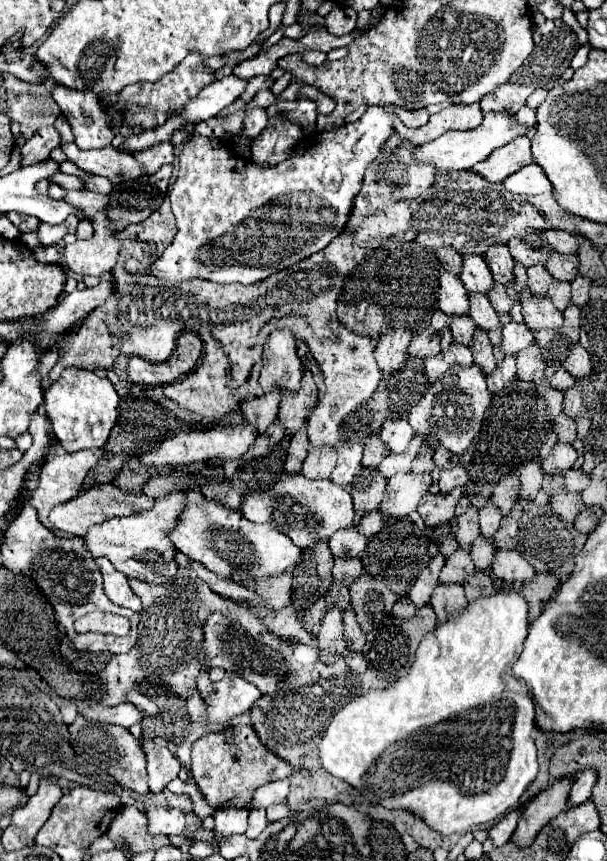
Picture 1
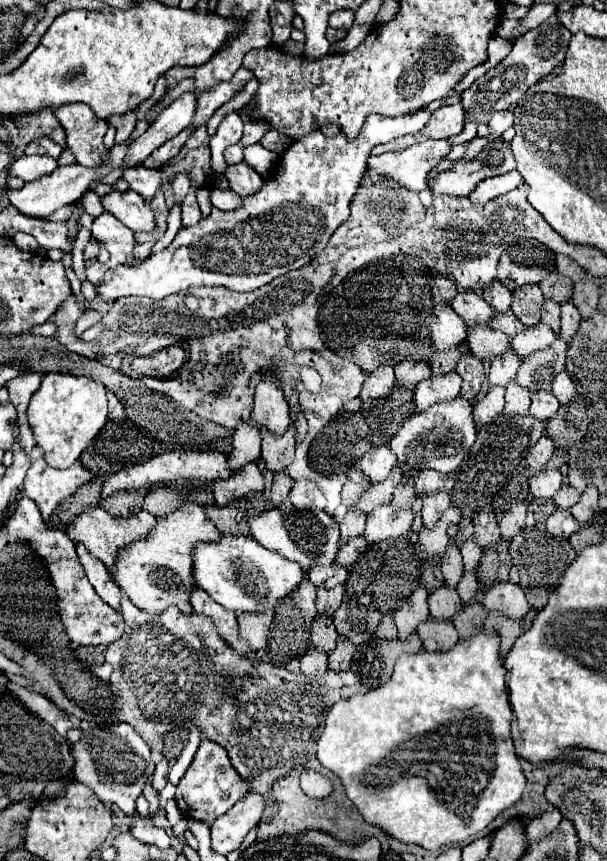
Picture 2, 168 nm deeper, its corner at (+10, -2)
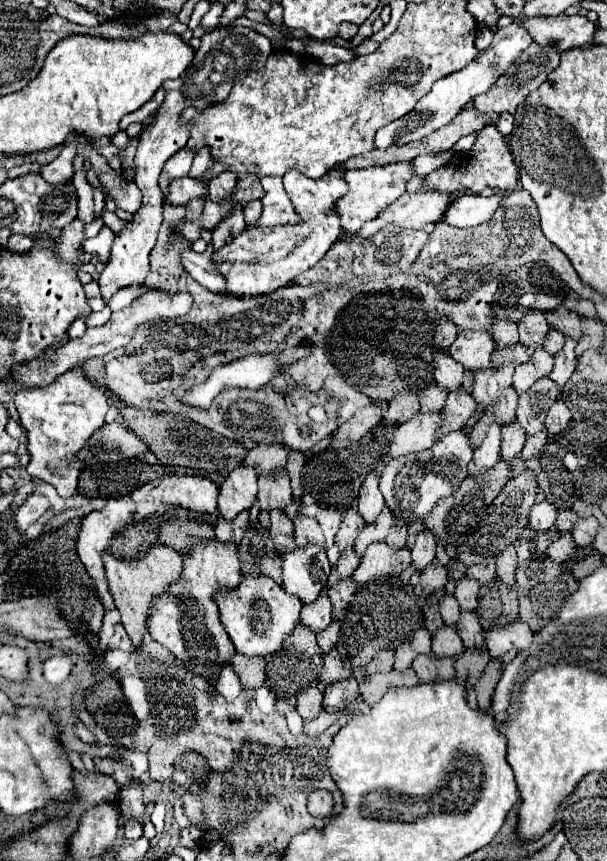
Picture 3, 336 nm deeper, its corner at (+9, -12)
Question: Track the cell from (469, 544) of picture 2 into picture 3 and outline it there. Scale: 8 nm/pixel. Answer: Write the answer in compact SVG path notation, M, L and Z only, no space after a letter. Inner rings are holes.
M462 578L456 584L454 596L460 604L460 612L474 612L478 608L478 590L480 590L478 582L470 580L470 578Z

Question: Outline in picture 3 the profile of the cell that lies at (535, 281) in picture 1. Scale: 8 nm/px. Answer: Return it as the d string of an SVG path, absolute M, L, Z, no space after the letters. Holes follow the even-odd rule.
M536 310L524 314L524 318L518 322L518 328L520 328L520 344L524 344L528 350L540 348L550 330L544 314Z

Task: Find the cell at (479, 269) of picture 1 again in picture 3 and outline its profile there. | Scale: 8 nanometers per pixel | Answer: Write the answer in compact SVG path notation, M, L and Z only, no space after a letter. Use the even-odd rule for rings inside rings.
M460 332L450 346L450 356L472 372L490 368L492 352L494 340L488 332Z

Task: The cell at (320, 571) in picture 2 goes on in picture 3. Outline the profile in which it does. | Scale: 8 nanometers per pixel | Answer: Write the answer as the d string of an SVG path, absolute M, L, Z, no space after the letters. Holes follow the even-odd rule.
M324 592L314 604L306 604L300 612L300 624L304 624L314 634L322 632L330 622L332 622L332 604Z

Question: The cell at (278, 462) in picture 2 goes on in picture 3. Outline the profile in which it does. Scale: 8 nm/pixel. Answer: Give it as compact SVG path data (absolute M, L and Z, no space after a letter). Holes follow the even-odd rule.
M286 470L276 472L276 476L260 476L258 478L258 504L260 512L284 510L292 502L290 478Z

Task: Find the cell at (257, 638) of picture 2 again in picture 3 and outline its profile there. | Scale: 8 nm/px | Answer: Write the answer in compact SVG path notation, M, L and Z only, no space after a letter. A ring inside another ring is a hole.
M240 654L234 656L232 668L234 668L236 676L240 678L244 690L256 690L264 684L264 678L266 678L264 676L264 662L266 662L264 658L262 660L258 658L258 662L254 662L254 658L244 658Z

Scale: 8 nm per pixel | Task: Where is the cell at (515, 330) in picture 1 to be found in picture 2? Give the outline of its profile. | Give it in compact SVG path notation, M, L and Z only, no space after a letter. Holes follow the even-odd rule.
M507 350L507 354L501 354L499 358L495 358L495 362L491 362L489 366L489 386L495 386L495 384L501 384L505 386L511 378L515 378L517 370L519 370L519 364L521 360L515 358L515 350Z

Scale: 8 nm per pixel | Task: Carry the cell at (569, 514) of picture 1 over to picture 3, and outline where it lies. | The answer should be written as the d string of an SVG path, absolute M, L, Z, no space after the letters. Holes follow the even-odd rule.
M564 532L560 534L560 538L556 538L550 548L548 548L548 556L554 560L554 562L566 562L570 560L572 552L576 550L576 544L572 540L572 534L570 532Z

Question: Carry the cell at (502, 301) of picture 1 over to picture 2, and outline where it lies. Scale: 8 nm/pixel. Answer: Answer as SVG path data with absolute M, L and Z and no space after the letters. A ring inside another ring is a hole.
M511 312L509 314L495 314L491 316L491 328L495 330L501 330L509 336L515 336L517 332L521 332L525 326L519 322L519 318L515 318Z

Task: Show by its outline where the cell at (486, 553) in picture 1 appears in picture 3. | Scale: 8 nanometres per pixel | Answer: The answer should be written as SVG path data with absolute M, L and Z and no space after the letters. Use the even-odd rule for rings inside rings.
M462 612L456 632L462 638L466 650L484 650L486 648L484 632L482 632L482 626L478 624L478 618L474 612Z

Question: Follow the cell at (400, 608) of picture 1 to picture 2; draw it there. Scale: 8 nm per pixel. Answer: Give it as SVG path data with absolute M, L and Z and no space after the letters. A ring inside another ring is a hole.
M387 614L381 618L379 626L377 626L377 636L381 638L397 638L397 626L393 620L393 614Z

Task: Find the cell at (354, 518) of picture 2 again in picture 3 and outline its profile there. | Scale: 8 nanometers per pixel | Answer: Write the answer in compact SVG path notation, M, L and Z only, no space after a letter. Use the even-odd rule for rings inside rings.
M354 548L344 550L344 554L338 558L336 566L332 568L332 574L328 576L326 588L332 588L332 586L336 586L338 582L350 578L352 572L358 568L358 562L360 562L360 558L358 558L358 554L354 554Z

